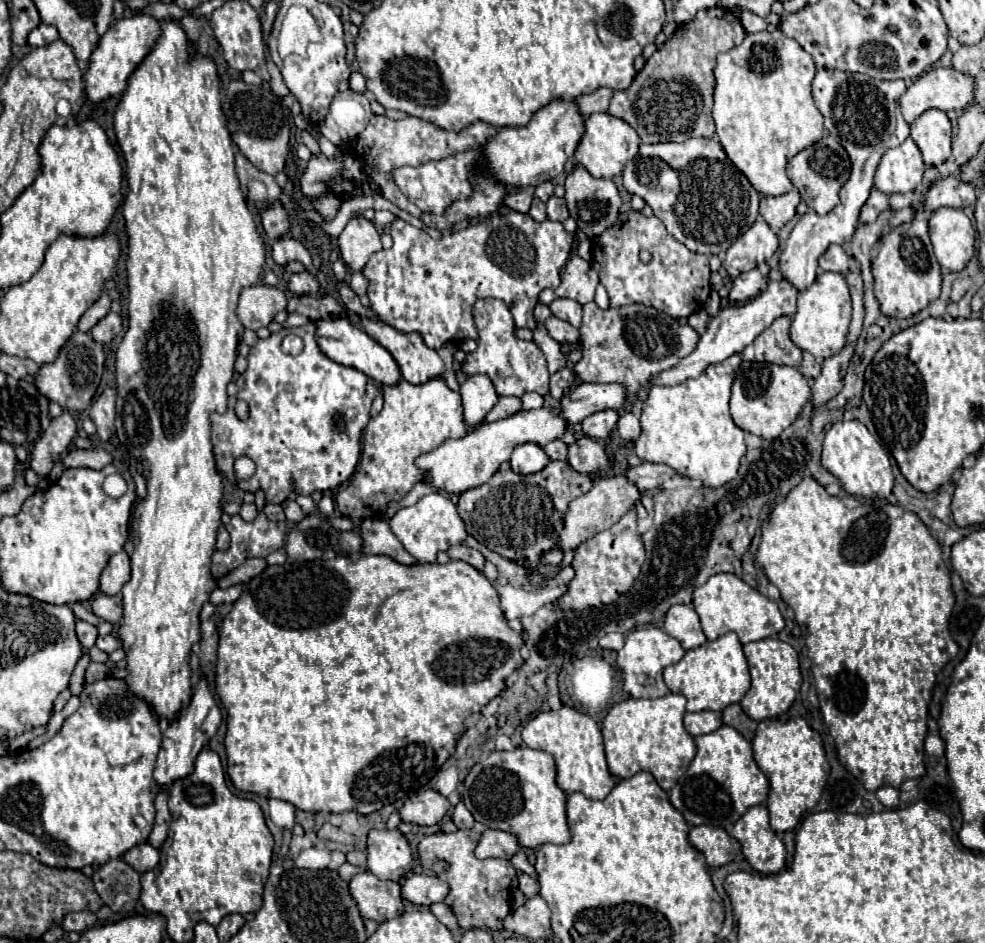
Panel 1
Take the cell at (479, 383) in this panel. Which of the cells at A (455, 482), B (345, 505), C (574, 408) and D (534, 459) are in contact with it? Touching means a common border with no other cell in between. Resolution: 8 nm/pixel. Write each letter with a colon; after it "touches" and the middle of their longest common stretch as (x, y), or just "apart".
A: touches (477, 426)
B: touches (462, 409)
C: apart
D: apart

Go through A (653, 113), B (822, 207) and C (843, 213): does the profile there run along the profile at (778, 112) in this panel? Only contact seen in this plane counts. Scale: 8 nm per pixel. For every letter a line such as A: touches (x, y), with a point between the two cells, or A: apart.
A: touches (715, 80)
B: touches (795, 155)
C: touches (816, 105)

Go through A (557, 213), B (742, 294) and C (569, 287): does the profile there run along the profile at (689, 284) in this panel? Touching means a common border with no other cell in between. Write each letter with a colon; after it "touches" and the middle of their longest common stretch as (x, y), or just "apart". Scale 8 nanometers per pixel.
A: apart
B: apart
C: touches (595, 271)

